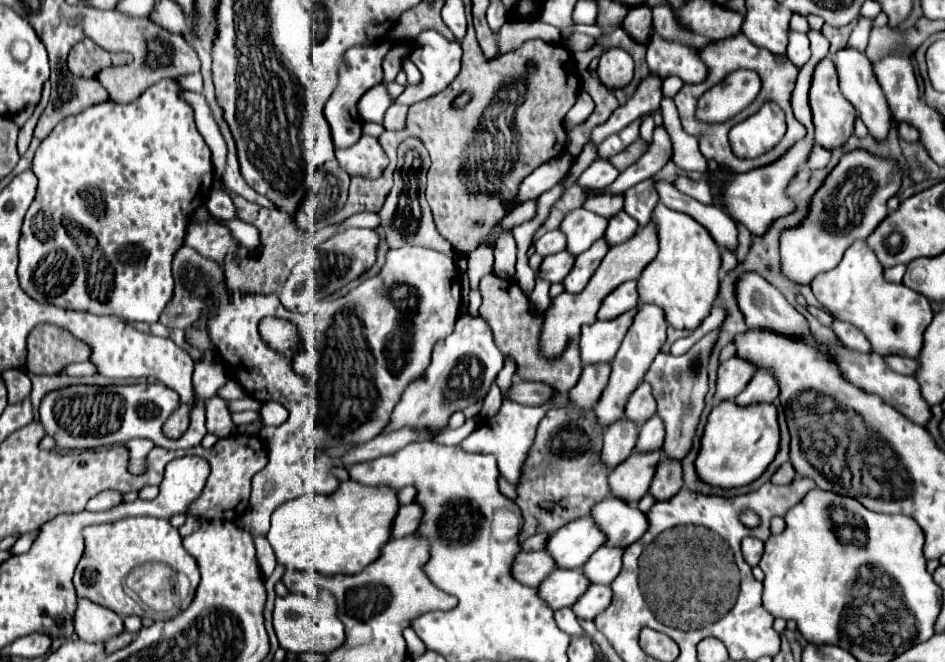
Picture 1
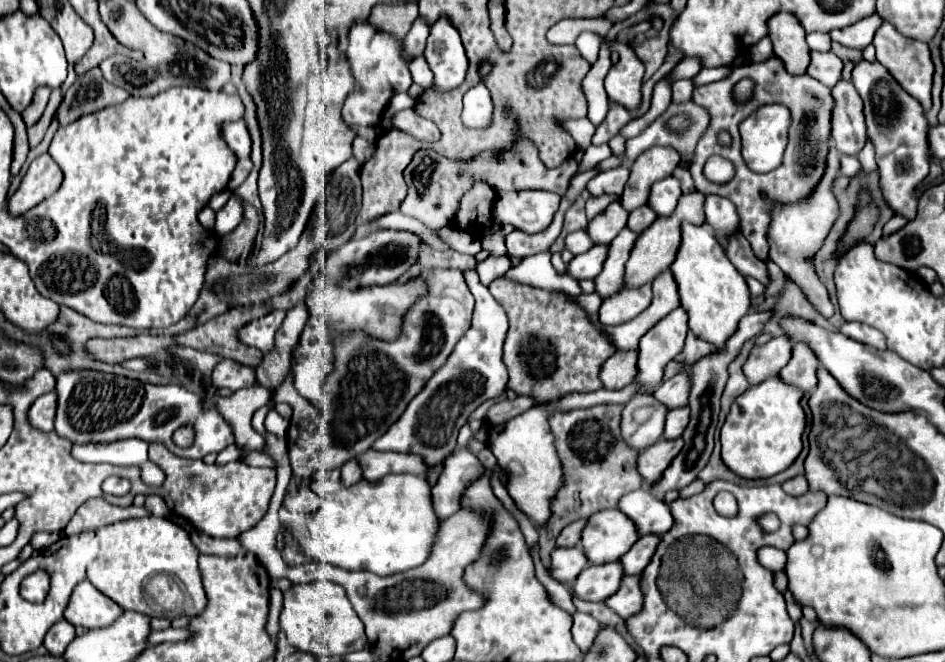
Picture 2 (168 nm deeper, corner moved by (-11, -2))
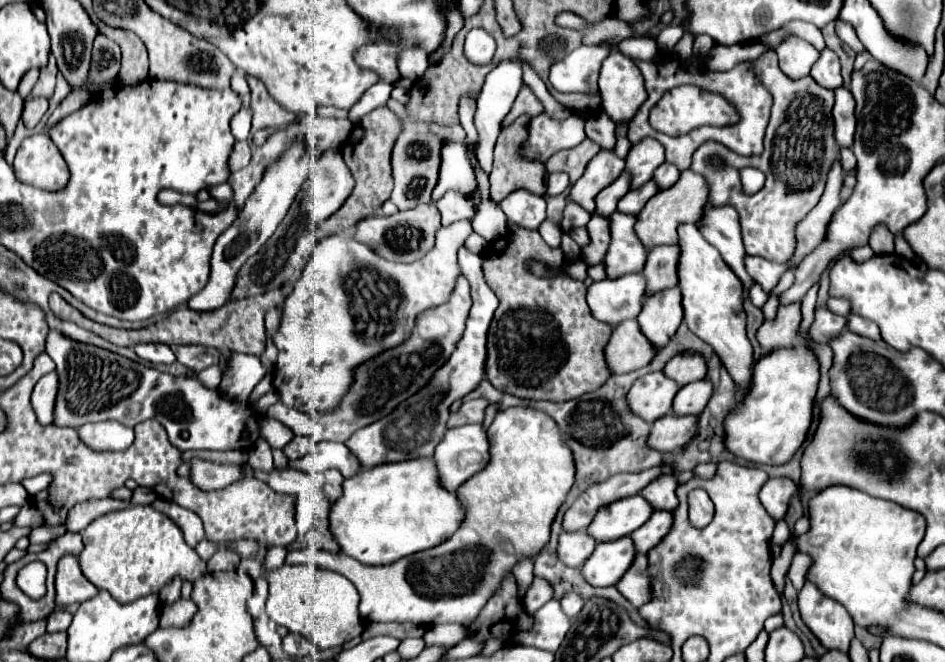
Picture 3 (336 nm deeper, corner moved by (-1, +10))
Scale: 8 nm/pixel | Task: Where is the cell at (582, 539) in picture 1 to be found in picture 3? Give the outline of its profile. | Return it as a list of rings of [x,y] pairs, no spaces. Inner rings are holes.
[[[622,498],[618,502],[612,502],[610,506],[604,506],[596,514],[592,526],[588,526],[588,534],[598,542],[618,540],[638,530],[652,516],[652,512],[654,508],[646,498]]]

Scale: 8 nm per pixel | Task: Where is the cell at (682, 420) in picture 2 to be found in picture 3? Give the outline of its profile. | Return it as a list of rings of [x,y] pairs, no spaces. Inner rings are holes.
[[[698,380],[690,382],[680,388],[680,392],[674,398],[674,414],[702,414],[710,396],[714,392],[714,384],[710,380]]]

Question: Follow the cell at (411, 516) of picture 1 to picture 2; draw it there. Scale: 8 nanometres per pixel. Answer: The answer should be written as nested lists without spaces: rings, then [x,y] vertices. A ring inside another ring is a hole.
[[[458,448],[446,458],[438,484],[432,488],[434,512],[440,520],[444,520],[460,510],[458,498],[462,494],[462,488],[468,482],[472,482],[472,478],[476,478],[476,474],[480,474],[480,470],[484,470],[482,464],[468,448]]]

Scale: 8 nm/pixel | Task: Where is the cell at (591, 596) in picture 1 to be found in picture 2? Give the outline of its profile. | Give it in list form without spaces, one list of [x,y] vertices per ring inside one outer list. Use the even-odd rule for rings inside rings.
[[[624,576],[620,582],[620,588],[604,600],[604,604],[614,610],[620,618],[628,618],[636,614],[642,606],[642,594],[640,594],[640,576]]]

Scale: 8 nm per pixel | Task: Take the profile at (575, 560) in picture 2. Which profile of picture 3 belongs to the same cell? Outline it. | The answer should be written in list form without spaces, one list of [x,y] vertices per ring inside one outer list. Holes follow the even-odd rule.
[[[562,532],[558,544],[558,558],[566,566],[582,566],[596,548],[596,540],[586,532]]]

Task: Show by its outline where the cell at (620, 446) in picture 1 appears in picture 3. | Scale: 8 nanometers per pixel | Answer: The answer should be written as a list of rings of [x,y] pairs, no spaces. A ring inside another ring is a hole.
[[[652,372],[634,382],[628,392],[628,402],[634,414],[652,424],[670,412],[678,390],[680,386],[676,380],[668,378],[664,372]]]

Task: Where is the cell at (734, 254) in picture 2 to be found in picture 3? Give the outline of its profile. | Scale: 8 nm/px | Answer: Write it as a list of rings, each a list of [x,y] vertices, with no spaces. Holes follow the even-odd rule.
[[[746,256],[748,274],[762,286],[762,290],[766,294],[770,294],[774,290],[774,286],[780,282],[782,274],[789,270],[790,266],[790,263],[776,263],[762,260],[762,258],[754,258],[754,256]]]

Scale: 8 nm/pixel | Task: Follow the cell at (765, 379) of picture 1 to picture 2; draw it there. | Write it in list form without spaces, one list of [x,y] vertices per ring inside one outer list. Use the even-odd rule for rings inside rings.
[[[794,344],[790,362],[780,370],[780,380],[800,388],[804,394],[810,394],[816,386],[816,368],[820,362],[816,362],[816,356],[812,350],[808,350],[804,344]]]

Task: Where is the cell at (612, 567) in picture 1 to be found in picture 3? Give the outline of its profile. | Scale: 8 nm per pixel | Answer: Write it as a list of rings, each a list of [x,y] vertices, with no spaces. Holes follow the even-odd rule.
[[[654,510],[650,520],[632,534],[638,554],[648,554],[650,548],[658,546],[662,542],[662,538],[670,532],[670,528],[672,528],[672,512]]]

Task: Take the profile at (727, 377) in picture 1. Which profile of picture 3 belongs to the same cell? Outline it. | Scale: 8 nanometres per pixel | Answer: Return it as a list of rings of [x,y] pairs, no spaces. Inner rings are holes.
[[[792,302],[778,308],[778,314],[774,320],[768,320],[758,330],[758,340],[764,348],[790,348],[798,342],[798,328],[802,322],[800,312],[802,302]]]

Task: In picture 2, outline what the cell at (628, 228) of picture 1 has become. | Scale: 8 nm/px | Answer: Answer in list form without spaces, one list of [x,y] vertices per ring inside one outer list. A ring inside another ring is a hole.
[[[640,206],[638,210],[632,210],[632,212],[630,212],[628,228],[630,228],[632,232],[640,234],[640,232],[644,232],[644,230],[654,222],[654,220],[656,220],[654,210],[652,210],[652,208],[648,208],[648,206]]]

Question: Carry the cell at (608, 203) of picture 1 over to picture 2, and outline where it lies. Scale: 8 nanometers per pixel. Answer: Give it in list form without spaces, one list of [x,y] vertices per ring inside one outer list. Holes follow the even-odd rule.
[[[654,146],[646,150],[634,164],[630,172],[628,186],[620,196],[620,204],[626,212],[640,208],[648,202],[648,190],[654,182],[668,178],[680,164],[680,154],[672,146]]]

